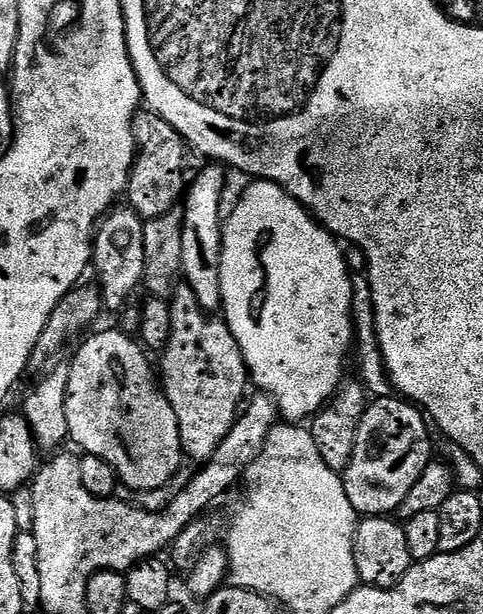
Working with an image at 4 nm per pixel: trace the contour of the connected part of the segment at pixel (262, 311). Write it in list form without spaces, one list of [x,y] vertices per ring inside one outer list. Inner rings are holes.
[[[254,180],[251,186],[242,194],[242,199],[234,206],[234,211],[229,211],[222,228],[223,252],[220,260],[220,292],[222,293],[221,313],[224,315],[226,327],[236,336],[236,344],[246,361],[248,378],[251,383],[258,385],[261,393],[270,395],[279,406],[280,414],[287,423],[302,424],[313,419],[314,415],[333,398],[339,386],[344,381],[342,373],[346,370],[346,357],[352,354],[356,346],[353,308],[353,277],[352,271],[346,267],[346,258],[342,255],[339,239],[331,234],[315,215],[311,214],[301,202],[274,182]]]

